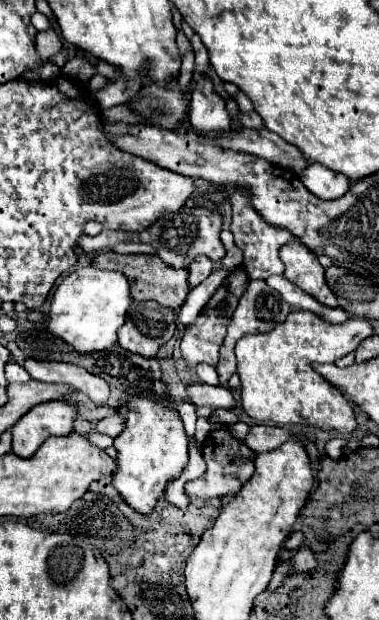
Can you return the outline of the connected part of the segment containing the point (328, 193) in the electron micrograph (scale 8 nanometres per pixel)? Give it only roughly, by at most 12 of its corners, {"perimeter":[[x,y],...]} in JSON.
{"perimeter":[[309,164],[299,178],[323,200],[341,198],[349,178]]}

